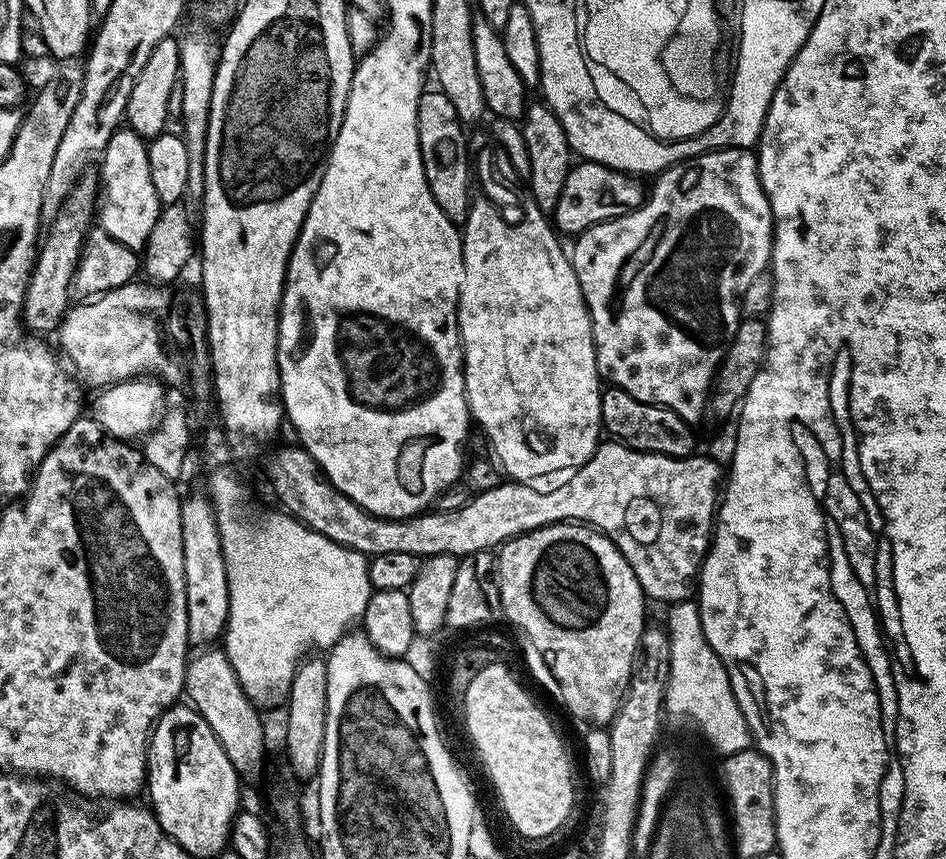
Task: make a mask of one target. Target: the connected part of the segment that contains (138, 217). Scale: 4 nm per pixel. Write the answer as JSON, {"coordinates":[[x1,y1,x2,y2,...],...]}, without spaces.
{"coordinates":[[121,126,110,138,98,161,98,227,122,246,143,249,162,209,154,182,150,178,150,158,145,137]]}

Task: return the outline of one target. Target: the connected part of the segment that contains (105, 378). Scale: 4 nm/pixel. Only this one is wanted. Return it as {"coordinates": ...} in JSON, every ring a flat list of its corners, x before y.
{"coordinates":[[151,282,140,283,118,286,103,296,80,302,77,308,69,307,59,326,59,351,66,360,68,355,67,363,89,389,103,390,137,378,159,378,169,385,178,383,180,376,182,380,181,365,179,368,160,345,160,316,167,314,172,300,163,287]]}

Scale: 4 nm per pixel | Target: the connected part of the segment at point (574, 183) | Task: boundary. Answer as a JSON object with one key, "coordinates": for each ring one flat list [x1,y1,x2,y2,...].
{"coordinates":[[593,160,573,163,572,169,566,174,566,182,562,185,562,194,558,194,558,204,550,214,557,233,579,234,588,228,593,228,595,224,633,212,646,199,646,184,644,188,640,180,643,179,639,175,619,172]]}

